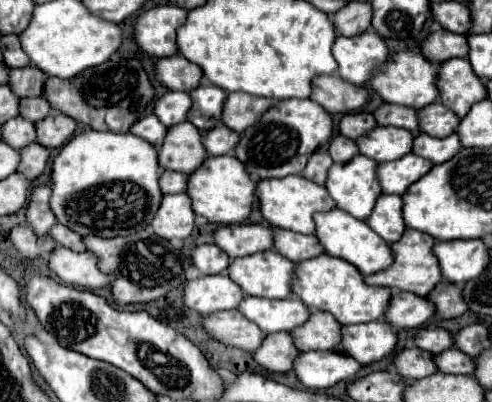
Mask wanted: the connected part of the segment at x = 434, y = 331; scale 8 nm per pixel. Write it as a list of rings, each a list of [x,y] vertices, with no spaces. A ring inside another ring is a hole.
[[[420,328],[414,336],[414,344],[430,354],[440,354],[442,350],[452,348],[452,334],[444,328]]]

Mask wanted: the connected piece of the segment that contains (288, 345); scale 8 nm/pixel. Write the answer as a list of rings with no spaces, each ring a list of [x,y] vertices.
[[[268,334],[258,350],[252,352],[256,364],[270,372],[288,372],[292,370],[292,358],[300,354],[296,346],[292,346],[292,336],[284,334]]]

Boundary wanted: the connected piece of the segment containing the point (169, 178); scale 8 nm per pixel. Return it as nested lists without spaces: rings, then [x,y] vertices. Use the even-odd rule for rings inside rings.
[[[164,170],[160,174],[160,190],[164,194],[178,194],[178,192],[186,192],[186,174],[174,172],[174,170]]]

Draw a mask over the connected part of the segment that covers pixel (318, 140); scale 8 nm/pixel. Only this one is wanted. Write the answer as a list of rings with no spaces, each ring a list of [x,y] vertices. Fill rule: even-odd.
[[[286,98],[268,108],[262,118],[240,134],[234,146],[234,156],[244,164],[246,172],[258,178],[284,178],[290,174],[302,174],[308,158],[318,148],[324,148],[332,138],[332,118],[312,100]]]

